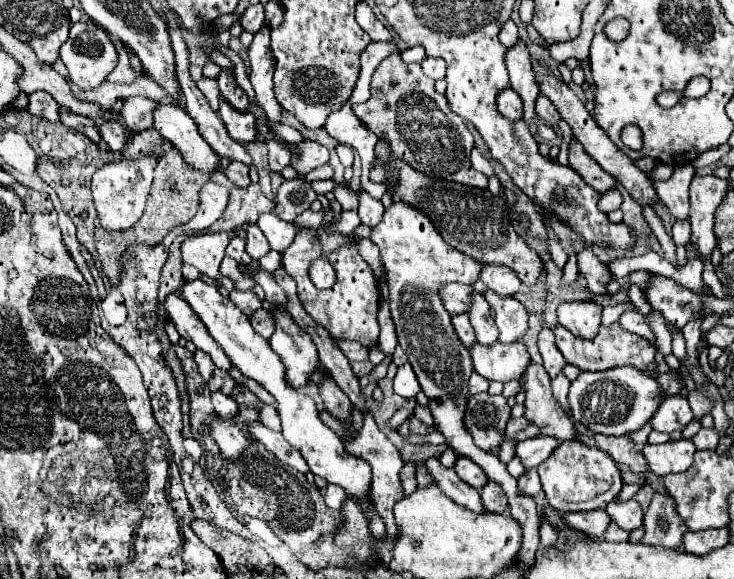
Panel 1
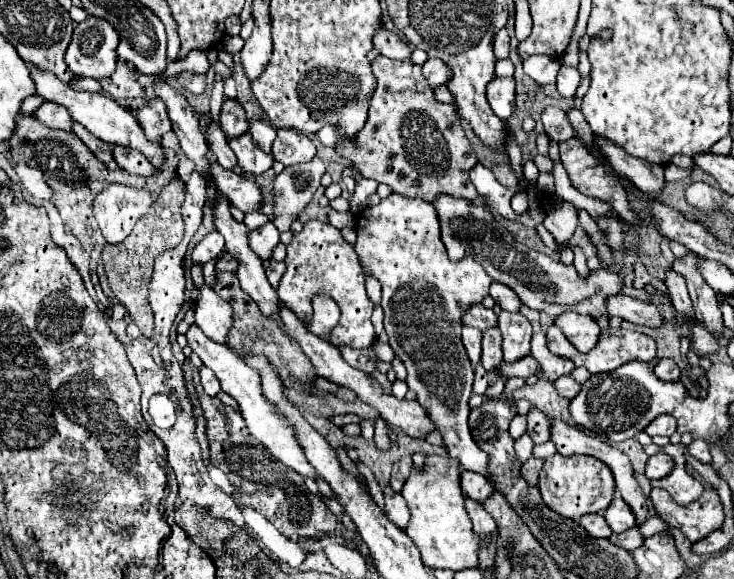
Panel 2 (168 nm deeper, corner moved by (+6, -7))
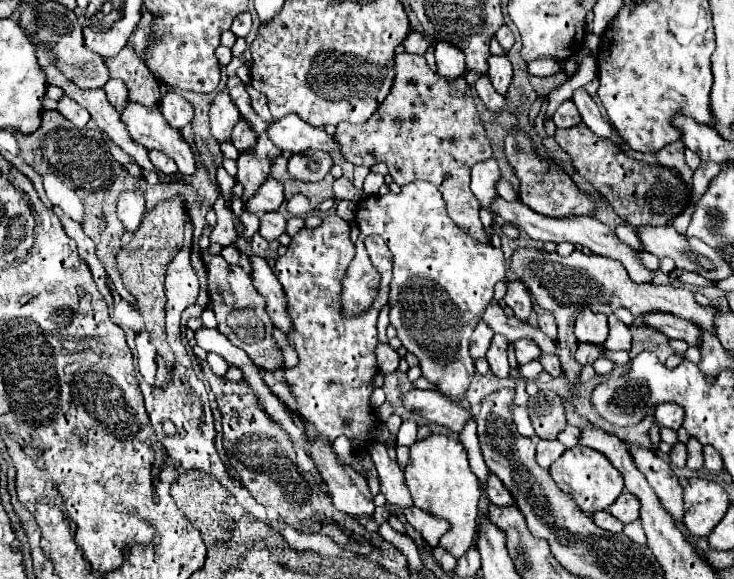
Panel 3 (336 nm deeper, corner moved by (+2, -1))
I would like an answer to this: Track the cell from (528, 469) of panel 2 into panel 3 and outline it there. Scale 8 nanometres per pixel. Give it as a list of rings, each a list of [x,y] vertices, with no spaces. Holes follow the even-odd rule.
[[[540,440],[536,446],[536,462],[542,468],[550,468],[554,460],[558,460],[558,456],[562,456],[566,448],[558,442],[558,440]]]

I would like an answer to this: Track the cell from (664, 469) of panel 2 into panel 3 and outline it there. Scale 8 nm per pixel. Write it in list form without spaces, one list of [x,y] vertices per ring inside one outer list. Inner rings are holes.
[[[678,442],[678,444],[670,450],[668,458],[670,458],[670,462],[672,462],[674,466],[684,466],[684,464],[686,464],[686,446],[684,446],[682,442]]]

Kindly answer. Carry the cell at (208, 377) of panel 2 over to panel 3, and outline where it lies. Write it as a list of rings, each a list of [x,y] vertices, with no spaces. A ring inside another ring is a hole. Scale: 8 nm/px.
[[[208,354],[206,362],[208,362],[210,370],[212,370],[216,376],[224,376],[224,374],[226,374],[226,370],[228,370],[226,362],[222,362],[222,358],[220,358],[218,354]]]

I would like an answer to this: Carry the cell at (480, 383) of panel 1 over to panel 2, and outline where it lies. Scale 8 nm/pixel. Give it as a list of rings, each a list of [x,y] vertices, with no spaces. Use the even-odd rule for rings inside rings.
[[[478,366],[474,378],[474,394],[484,394],[486,388],[488,388],[488,372],[482,366]]]

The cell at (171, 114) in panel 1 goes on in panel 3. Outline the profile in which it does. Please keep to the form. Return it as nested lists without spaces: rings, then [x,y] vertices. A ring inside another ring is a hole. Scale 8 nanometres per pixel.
[[[268,176],[266,182],[262,182],[262,186],[254,192],[254,196],[246,200],[244,206],[248,212],[262,216],[266,212],[278,210],[282,202],[284,202],[284,186]]]

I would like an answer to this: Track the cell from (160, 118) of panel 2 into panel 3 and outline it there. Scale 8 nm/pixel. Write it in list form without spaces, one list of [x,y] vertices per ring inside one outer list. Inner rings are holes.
[[[174,92],[164,94],[160,98],[160,106],[158,108],[160,108],[162,116],[166,118],[168,126],[174,126],[178,130],[192,120],[192,106],[180,94],[174,94]]]

